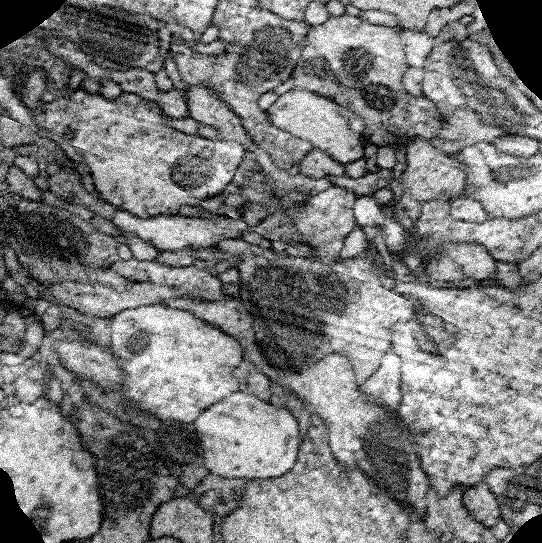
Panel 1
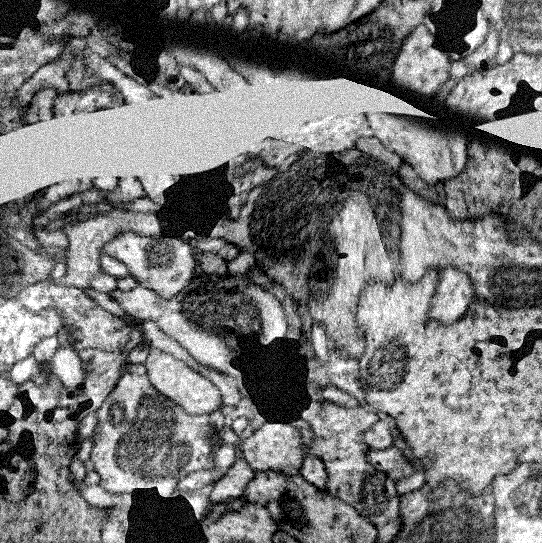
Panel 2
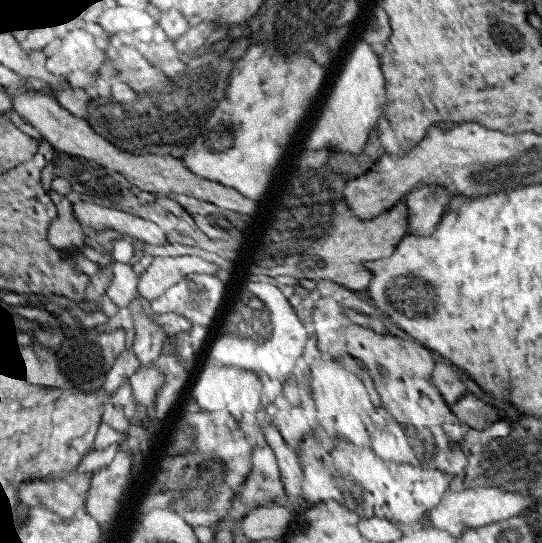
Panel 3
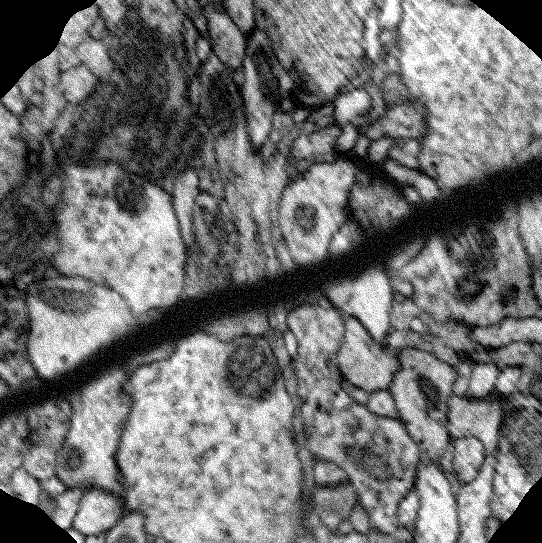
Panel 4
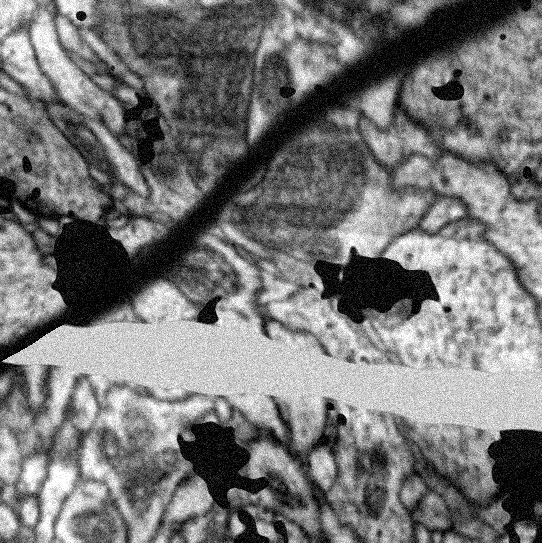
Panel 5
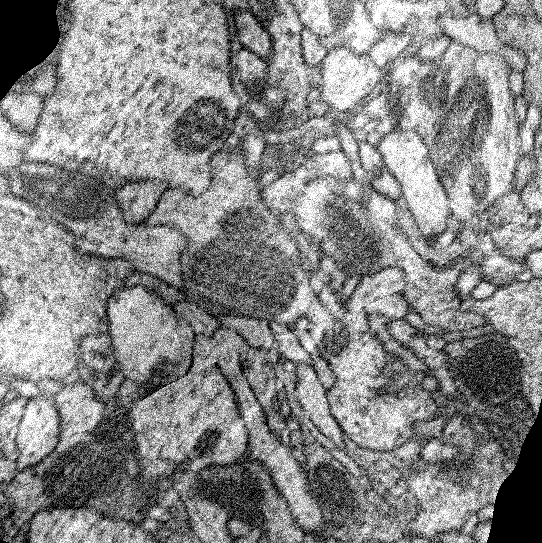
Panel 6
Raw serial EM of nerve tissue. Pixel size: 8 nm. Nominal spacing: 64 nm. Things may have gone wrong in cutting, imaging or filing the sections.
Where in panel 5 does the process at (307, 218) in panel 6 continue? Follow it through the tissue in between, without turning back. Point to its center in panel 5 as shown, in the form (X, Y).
(194, 259)

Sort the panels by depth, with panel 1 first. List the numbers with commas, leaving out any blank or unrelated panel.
1, 6, 2, 3, 4, 5

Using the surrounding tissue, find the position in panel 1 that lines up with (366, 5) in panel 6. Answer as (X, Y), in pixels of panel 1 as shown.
(489, 147)

